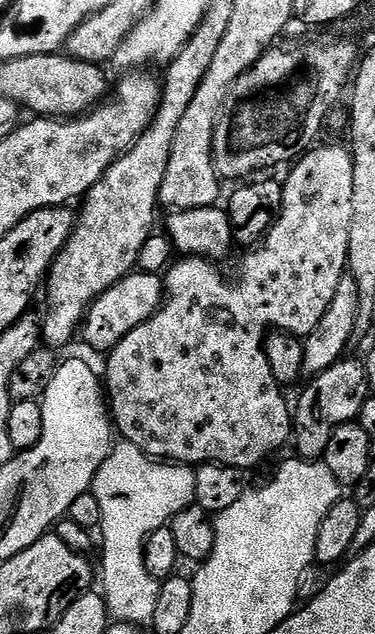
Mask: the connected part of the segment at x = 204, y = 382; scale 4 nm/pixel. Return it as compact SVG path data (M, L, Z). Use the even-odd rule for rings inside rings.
M321 143L319 146L313 147L311 150L304 153L299 160L295 161L292 173L289 174L288 180L283 181L284 186L284 201L280 207L280 214L276 217L276 221L272 223L272 229L264 236L264 239L260 241L259 244L255 245L251 250L244 256L244 261L240 264L240 273L237 274L236 280L227 280L222 273L219 272L217 265L213 261L206 260L202 256L184 256L183 258L177 259L175 263L167 269L166 275L163 277L164 290L166 293L166 299L163 304L160 305L160 309L155 312L150 319L146 322L142 322L142 326L138 326L134 330L130 330L130 334L126 334L126 338L122 338L122 342L118 342L118 346L114 346L112 351L107 353L106 360L108 360L108 369L102 372L102 380L106 385L106 403L110 409L110 415L112 422L117 433L120 432L125 441L134 446L138 446L138 450L143 452L145 456L153 459L159 460L161 462L175 462L177 464L182 464L185 466L199 466L202 464L225 464L231 468L239 468L241 470L249 470L248 468L256 468L259 466L263 460L268 460L284 443L291 441L294 436L294 412L290 407L290 400L284 396L271 396L268 392L256 392L256 356L258 360L258 344L256 348L256 332L260 332L263 328L272 328L268 330L275 330L280 334L287 334L289 336L294 336L297 338L307 338L311 336L312 331L318 326L318 322L322 322L322 318L326 314L326 310L334 302L334 298L338 294L338 282L342 282L342 278L348 272L348 247L350 246L350 201L354 198L354 162L352 161L352 153L347 147L344 148L340 144L324 144ZM232 320L240 328L232 328Z

